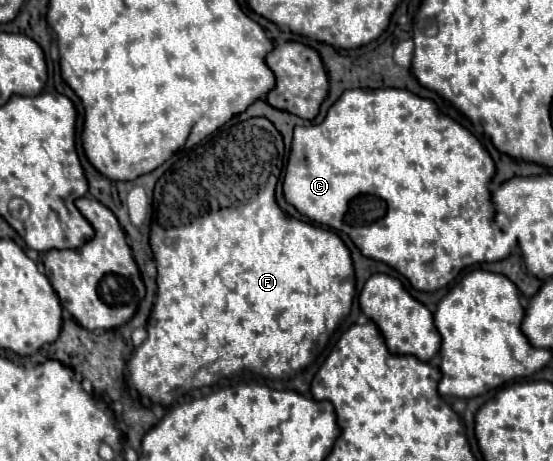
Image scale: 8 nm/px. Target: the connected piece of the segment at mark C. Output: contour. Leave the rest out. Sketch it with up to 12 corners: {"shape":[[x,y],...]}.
{"shape":[[351,89],[283,195],[413,289],[517,245],[433,101]]}

